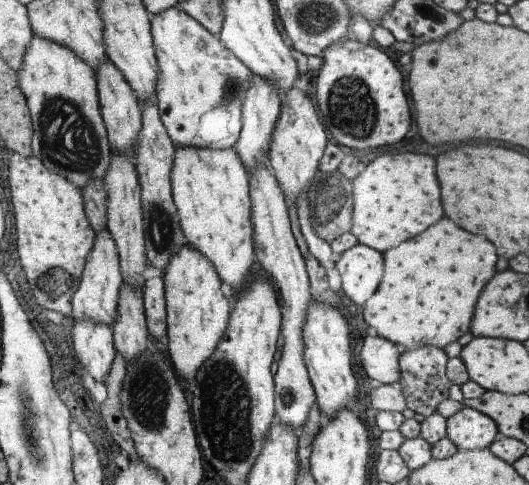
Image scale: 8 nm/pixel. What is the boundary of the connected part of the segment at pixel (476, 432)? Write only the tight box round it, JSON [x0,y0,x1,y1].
[447,407,500,450]

